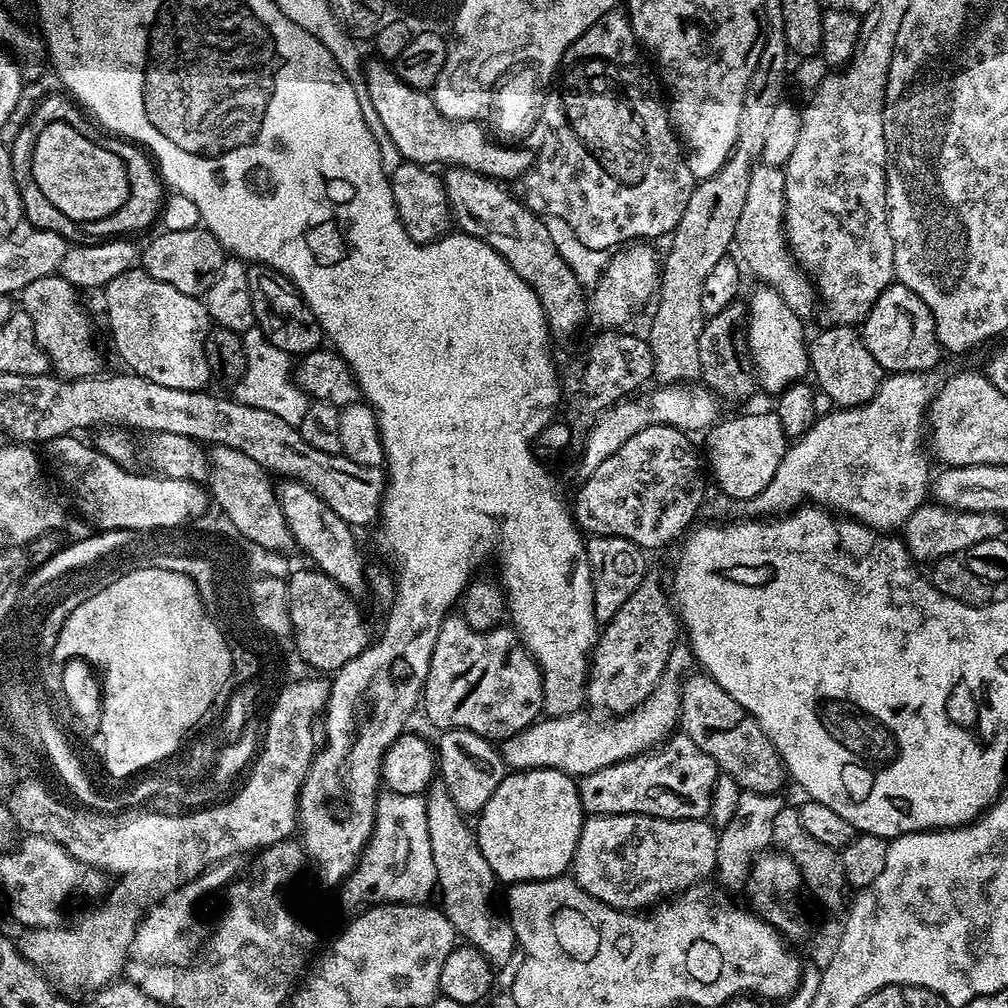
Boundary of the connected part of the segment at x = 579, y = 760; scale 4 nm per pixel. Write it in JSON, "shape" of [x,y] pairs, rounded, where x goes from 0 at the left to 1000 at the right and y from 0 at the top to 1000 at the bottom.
{"shape":[[[679,637],[672,638],[663,654],[659,674],[625,708],[612,709],[608,713],[611,715],[607,722],[591,714],[582,714],[579,708],[533,713],[525,722],[518,723],[495,739],[501,759],[508,764],[549,762],[565,771],[574,772],[601,760],[626,755],[626,750],[635,750],[645,745],[650,738],[658,739],[672,725],[675,717],[675,674],[688,659],[686,642]]]}

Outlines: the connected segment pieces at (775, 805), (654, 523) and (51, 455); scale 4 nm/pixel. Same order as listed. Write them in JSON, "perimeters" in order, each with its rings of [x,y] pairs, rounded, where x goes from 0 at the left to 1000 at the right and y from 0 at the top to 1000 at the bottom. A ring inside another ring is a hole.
{"perimeters":[[[[735,785],[731,804],[723,817],[713,822],[710,834],[710,865],[719,882],[727,883],[743,876],[746,857],[766,837],[768,811],[776,801],[774,792],[770,788]]],[[[650,421],[623,435],[577,478],[579,480],[567,498],[572,523],[587,532],[624,534],[644,547],[663,541],[675,531],[678,533],[688,521],[687,516],[698,496],[698,462],[685,437],[682,430],[663,421]]],[[[68,431],[65,433],[59,433],[56,438],[49,439],[47,441],[48,444],[48,456],[47,459],[50,461],[52,459],[52,464],[56,467],[56,472],[61,476],[62,479],[64,480],[65,483],[71,487],[71,492],[75,495],[75,500],[79,503],[79,508],[83,512],[87,512],[87,516],[91,520],[96,520],[99,524],[121,524],[124,529],[129,527],[145,527],[147,525],[158,525],[158,524],[166,524],[168,522],[187,522],[189,521],[189,516],[194,516],[198,511],[201,510],[202,507],[205,506],[206,500],[208,504],[208,492],[205,487],[198,488],[199,481],[195,479],[193,476],[187,476],[184,478],[176,478],[174,476],[170,476],[169,474],[165,474],[164,472],[158,470],[146,470],[147,472],[142,472],[141,469],[135,468],[131,472],[131,464],[127,462],[121,462],[117,458],[113,458],[112,456],[106,455],[101,451],[94,443],[91,444],[87,440],[79,440],[78,432]]]]}

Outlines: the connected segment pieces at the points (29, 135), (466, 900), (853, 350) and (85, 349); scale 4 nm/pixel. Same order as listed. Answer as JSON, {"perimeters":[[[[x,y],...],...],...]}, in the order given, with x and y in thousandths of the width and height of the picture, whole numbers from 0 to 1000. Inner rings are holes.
{"perimeters":[[[[53,93],[41,99],[34,111],[30,113],[29,119],[15,128],[17,130],[16,136],[11,136],[10,139],[11,165],[14,170],[14,179],[18,182],[19,195],[22,196],[24,215],[27,223],[33,227],[40,226],[60,231],[63,238],[70,241],[80,241],[83,231],[78,221],[64,214],[63,210],[59,208],[56,202],[50,200],[48,194],[42,191],[42,188],[38,187],[37,182],[34,180],[34,141],[38,141],[38,133],[42,133],[42,129],[46,123],[68,123],[69,125],[73,125],[73,129],[77,129],[77,133],[88,137],[96,134],[94,131],[97,131],[97,127],[85,114],[84,108],[80,107],[70,95],[66,93]]],[[[430,773],[421,790],[423,800],[423,823],[427,827],[427,847],[431,847],[433,881],[435,889],[440,892],[438,904],[450,919],[453,930],[473,940],[485,953],[492,954],[495,948],[504,948],[513,939],[508,914],[499,904],[488,898],[488,888],[494,874],[486,855],[478,851],[478,843],[472,834],[467,816],[463,817],[461,807],[450,800],[450,792],[442,784],[442,776]]],[[[830,321],[816,326],[802,341],[802,360],[805,372],[810,372],[808,381],[833,405],[847,405],[858,401],[873,386],[873,378],[879,370],[871,363],[867,351],[859,347],[856,332],[848,324]],[[813,384],[813,385],[813,385]]],[[[56,274],[30,280],[30,284],[18,291],[19,305],[30,312],[30,319],[34,319],[34,331],[48,353],[49,362],[61,374],[68,377],[76,377],[78,373],[96,372],[103,361],[98,343],[91,338],[91,321],[79,303],[79,294],[80,291],[72,282]]]]}

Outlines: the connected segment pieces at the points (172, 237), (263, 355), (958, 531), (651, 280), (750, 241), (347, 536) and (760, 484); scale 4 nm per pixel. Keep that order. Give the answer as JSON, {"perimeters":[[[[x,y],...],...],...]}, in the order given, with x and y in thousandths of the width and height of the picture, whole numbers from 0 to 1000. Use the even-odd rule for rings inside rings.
{"perimeters":[[[[201,224],[192,228],[156,230],[156,234],[138,251],[138,265],[149,272],[149,276],[157,276],[157,280],[165,280],[165,284],[173,284],[173,288],[181,288],[181,292],[201,295],[208,288],[208,280],[212,280],[212,272],[220,268],[224,257],[216,236],[212,236],[212,232]]],[[[256,324],[241,330],[243,345],[243,370],[232,382],[232,396],[244,403],[252,403],[256,407],[268,407],[268,411],[276,411],[280,419],[298,422],[304,415],[304,407],[308,394],[294,382],[292,376],[292,357],[285,349],[276,347],[272,339],[268,339]]],[[[918,498],[897,520],[895,535],[906,557],[921,556],[928,558],[936,552],[955,550],[966,538],[978,538],[978,534],[995,533],[996,520],[991,511],[982,509],[951,508],[928,498]]],[[[627,240],[616,245],[604,257],[599,270],[585,290],[585,317],[595,327],[615,327],[627,313],[627,306],[645,299],[652,293],[655,284],[656,263],[653,254],[642,246],[642,241]],[[615,250],[615,251],[614,251]]],[[[752,161],[746,166],[738,206],[736,206],[730,224],[728,244],[730,248],[733,248],[737,256],[735,256],[735,259],[739,262],[739,265],[742,264],[755,277],[753,278],[755,281],[769,287],[777,296],[777,299],[795,315],[802,315],[808,304],[811,305],[812,291],[802,272],[790,260],[785,250],[782,249],[781,238],[778,234],[778,190],[779,175],[773,164]]],[[[282,476],[279,481],[276,484],[278,505],[290,528],[293,543],[298,543],[316,566],[335,577],[335,581],[342,583],[350,593],[357,593],[364,583],[366,586],[367,575],[361,572],[361,552],[353,541],[350,521],[335,514],[335,510],[331,510],[331,506],[327,506],[327,502],[323,502],[323,498],[312,490],[312,486],[295,476]]],[[[766,407],[738,411],[722,417],[721,415],[715,416],[705,423],[699,435],[700,446],[702,448],[702,454],[700,450],[700,458],[703,467],[705,464],[709,476],[715,483],[715,489],[728,498],[732,496],[743,496],[754,490],[763,481],[764,476],[775,460],[776,454],[779,452],[779,446],[784,442],[782,434],[779,428],[776,427],[775,416]]]]}

